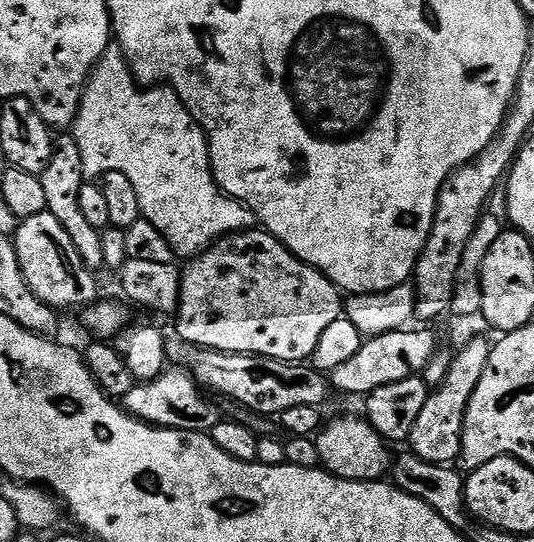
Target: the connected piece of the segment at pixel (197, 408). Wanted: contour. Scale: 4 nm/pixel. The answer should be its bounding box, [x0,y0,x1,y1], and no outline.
[121,368,221,432]

